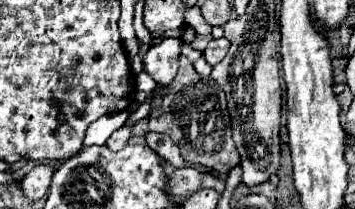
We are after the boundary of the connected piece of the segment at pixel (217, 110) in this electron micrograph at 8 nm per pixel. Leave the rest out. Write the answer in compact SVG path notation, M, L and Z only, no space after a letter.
M181 55L177 77L169 85L165 85L165 87L159 85L157 89L163 91L163 101L161 101L159 109L155 109L155 113L149 115L149 131L169 135L179 145L181 157L187 163L193 163L193 165L213 163L211 169L215 169L219 175L227 175L229 169L239 163L239 151L231 139L231 119L229 119L229 111L227 111L227 101L225 101L225 93L223 93L223 89L219 89L217 81L213 81L211 77L201 77L193 69L193 63L185 55Z

